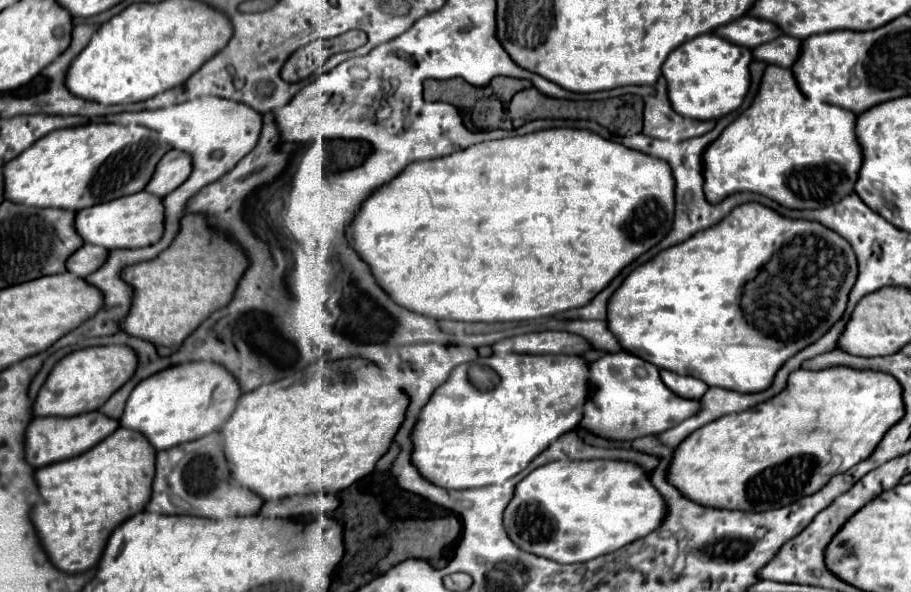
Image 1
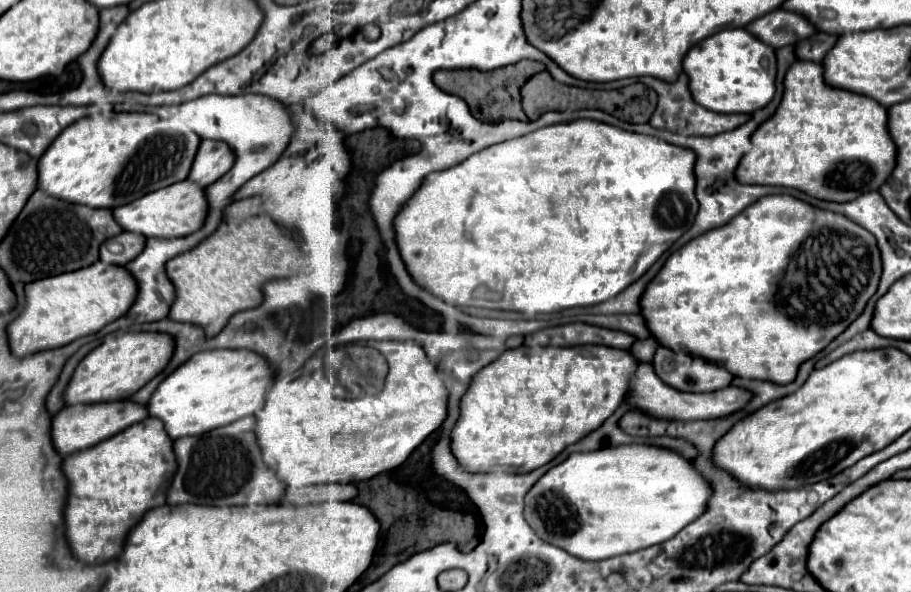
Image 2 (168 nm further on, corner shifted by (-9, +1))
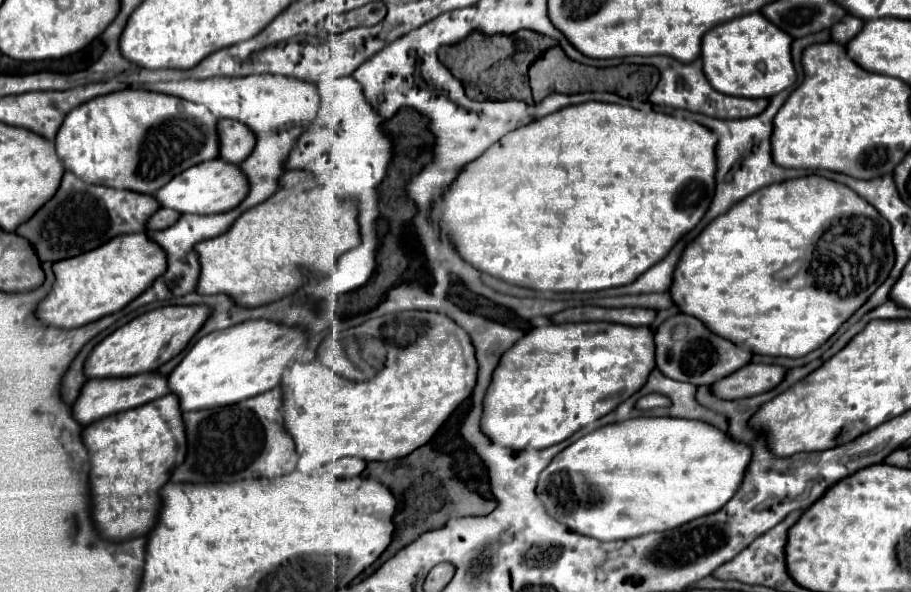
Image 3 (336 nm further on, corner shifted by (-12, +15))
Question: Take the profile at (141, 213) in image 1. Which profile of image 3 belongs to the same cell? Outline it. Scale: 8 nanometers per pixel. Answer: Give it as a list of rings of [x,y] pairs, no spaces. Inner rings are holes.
[[[213,159],[213,161],[205,161],[201,165],[195,165],[195,167],[187,169],[185,173],[179,173],[167,185],[163,185],[155,193],[151,193],[151,197],[159,203],[159,207],[173,209],[181,215],[187,215],[187,213],[213,215],[213,213],[225,213],[225,211],[237,207],[239,201],[245,199],[247,189],[249,187],[245,183],[245,175],[239,173],[237,165],[231,165],[223,159]]]

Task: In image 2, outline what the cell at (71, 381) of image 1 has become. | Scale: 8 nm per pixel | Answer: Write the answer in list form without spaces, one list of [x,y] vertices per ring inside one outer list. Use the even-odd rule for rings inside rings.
[[[124,333],[108,339],[78,363],[72,381],[64,391],[64,401],[66,405],[74,405],[128,399],[170,363],[172,353],[174,339],[166,333]]]

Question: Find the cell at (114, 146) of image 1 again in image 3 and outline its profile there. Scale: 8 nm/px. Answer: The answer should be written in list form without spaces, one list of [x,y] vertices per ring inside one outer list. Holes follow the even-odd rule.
[[[125,89],[73,109],[55,137],[55,147],[65,171],[73,171],[85,183],[153,193],[177,173],[217,157],[215,123],[217,117],[203,123],[189,101],[145,89]]]

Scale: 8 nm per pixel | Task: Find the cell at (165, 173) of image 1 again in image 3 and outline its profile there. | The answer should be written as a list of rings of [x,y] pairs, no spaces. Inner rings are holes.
[[[221,119],[217,123],[217,133],[219,133],[219,159],[239,165],[253,151],[255,137],[249,127],[233,119]]]

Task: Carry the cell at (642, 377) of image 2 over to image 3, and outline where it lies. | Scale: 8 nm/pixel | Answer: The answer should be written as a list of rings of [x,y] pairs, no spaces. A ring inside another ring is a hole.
[[[749,363],[743,369],[731,373],[729,377],[713,383],[711,393],[721,399],[741,399],[765,393],[781,383],[785,369],[779,365]]]

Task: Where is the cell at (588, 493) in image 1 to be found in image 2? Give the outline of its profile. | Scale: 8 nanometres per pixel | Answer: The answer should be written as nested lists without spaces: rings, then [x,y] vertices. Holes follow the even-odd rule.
[[[620,445],[588,453],[572,453],[566,461],[544,473],[526,495],[524,517],[540,539],[586,561],[602,561],[634,553],[672,539],[680,529],[698,519],[712,495],[712,485],[678,451],[656,445]]]

